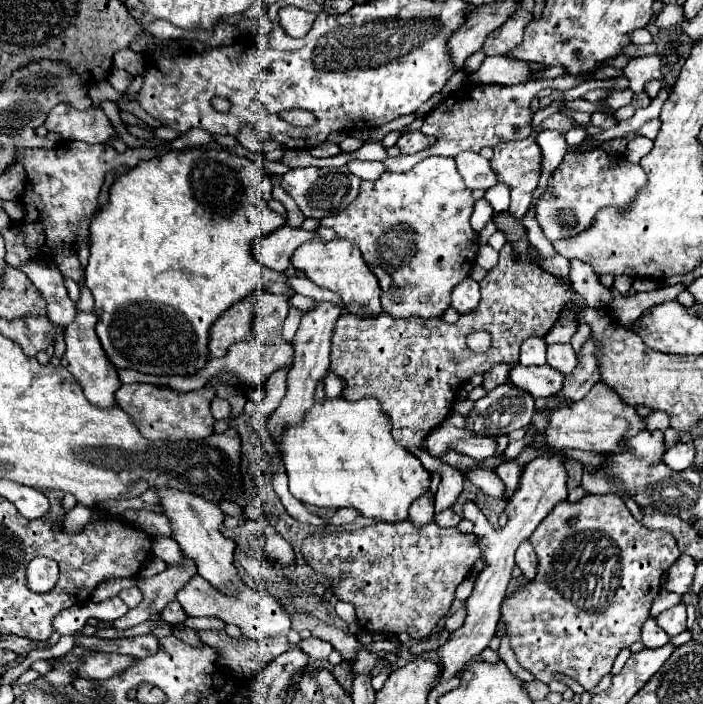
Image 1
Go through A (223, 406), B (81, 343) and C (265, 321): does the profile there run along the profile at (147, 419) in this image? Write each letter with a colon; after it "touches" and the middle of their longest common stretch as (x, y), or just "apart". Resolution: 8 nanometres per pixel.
A: touches (210, 409)
B: touches (115, 393)
C: touches (183, 391)

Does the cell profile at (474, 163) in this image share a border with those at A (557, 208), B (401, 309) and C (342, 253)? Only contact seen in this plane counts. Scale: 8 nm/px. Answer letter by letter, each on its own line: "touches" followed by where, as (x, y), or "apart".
A: apart
B: touches (461, 175)
C: apart

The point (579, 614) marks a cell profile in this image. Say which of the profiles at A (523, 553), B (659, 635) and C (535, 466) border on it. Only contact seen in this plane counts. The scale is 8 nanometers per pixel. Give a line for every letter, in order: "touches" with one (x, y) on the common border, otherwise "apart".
A: touches (536, 558)
B: touches (641, 628)
C: touches (544, 517)

